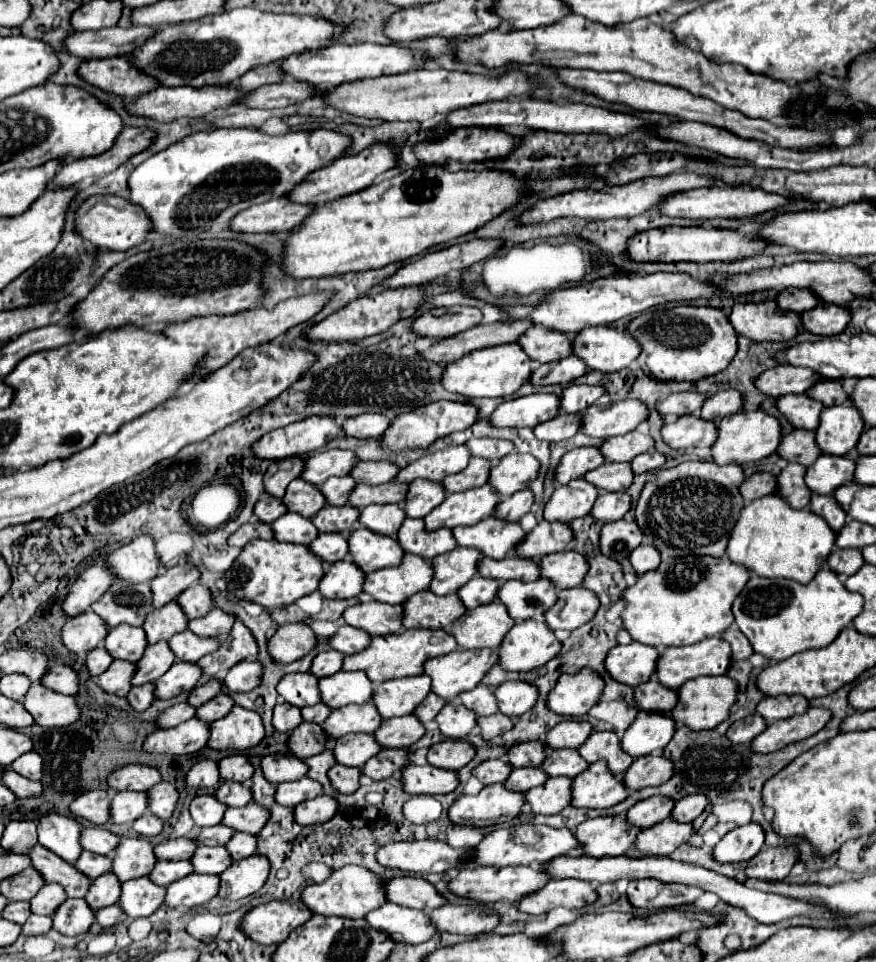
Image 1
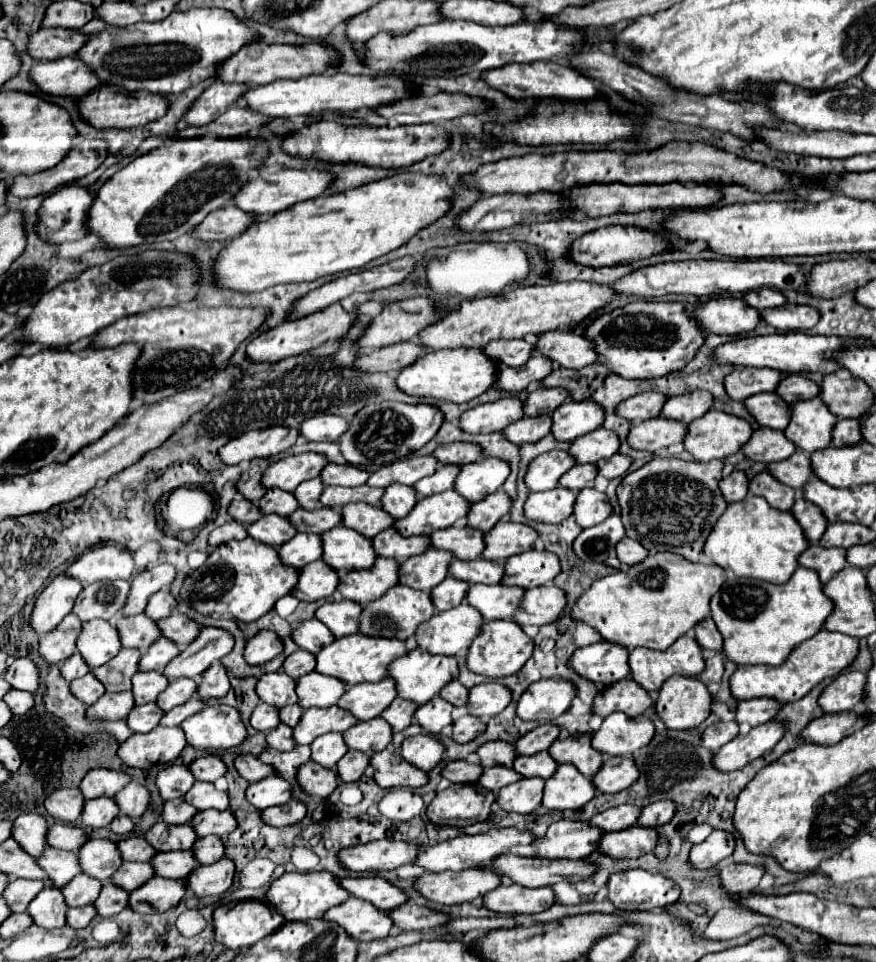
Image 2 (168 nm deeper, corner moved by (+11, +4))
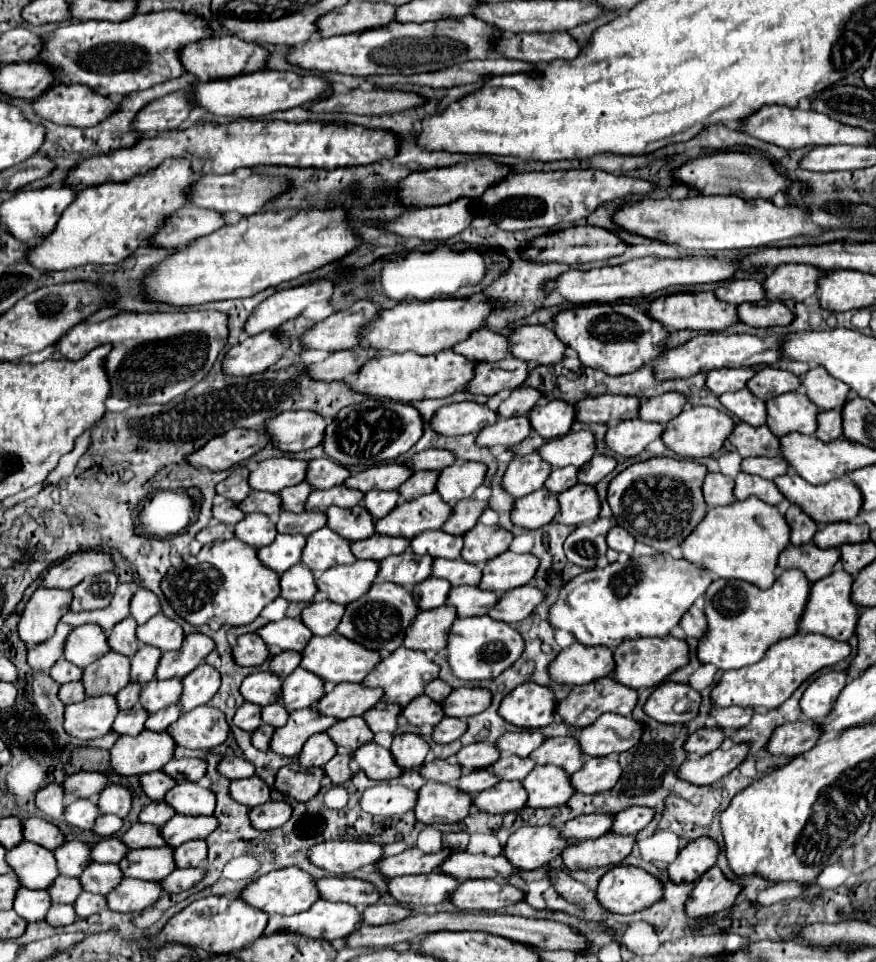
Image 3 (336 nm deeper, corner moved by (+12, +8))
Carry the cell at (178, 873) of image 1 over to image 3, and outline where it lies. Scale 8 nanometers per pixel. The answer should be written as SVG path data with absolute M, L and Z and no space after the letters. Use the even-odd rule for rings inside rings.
M90 863L84 873L80 875L80 883L84 891L108 895L120 881L124 879L124 873L120 873L120 867L116 863Z

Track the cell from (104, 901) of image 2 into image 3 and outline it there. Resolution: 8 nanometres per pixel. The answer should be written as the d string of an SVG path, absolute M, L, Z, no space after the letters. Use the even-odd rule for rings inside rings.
M80 893L80 897L76 899L74 903L74 909L76 909L76 915L80 919L86 919L102 909L108 907L108 901L106 897L100 897L100 895L92 895L92 893Z

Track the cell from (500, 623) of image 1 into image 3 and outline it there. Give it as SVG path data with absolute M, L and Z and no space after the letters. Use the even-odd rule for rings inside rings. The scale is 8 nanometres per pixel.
M452 605L420 611L408 627L404 647L414 651L446 649L448 629L452 627L452 621L456 621L456 609L452 609Z

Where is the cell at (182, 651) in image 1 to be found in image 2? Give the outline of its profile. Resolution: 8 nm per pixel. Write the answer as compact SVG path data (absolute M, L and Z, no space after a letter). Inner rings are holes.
M163 637L155 641L139 659L139 671L161 671L179 653L177 645L169 645Z

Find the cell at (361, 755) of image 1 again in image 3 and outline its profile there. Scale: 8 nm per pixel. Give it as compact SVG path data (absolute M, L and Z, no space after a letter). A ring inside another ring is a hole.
M316 733L300 751L298 763L302 767L324 767L336 755L336 743L328 737L328 733Z

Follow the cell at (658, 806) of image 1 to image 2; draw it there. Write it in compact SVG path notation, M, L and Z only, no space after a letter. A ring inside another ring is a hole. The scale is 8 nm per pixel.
M621 805L617 809L607 809L605 813L599 813L589 823L595 825L595 827L599 827L599 829L603 829L605 833L623 831L623 829L635 825L639 811L641 809L633 809L633 805Z

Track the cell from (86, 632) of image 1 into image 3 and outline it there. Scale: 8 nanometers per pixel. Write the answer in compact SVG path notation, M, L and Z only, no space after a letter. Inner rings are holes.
M60 623L52 639L28 647L28 665L34 671L50 671L50 667L64 655L64 641L68 639L68 633L72 631L72 625Z

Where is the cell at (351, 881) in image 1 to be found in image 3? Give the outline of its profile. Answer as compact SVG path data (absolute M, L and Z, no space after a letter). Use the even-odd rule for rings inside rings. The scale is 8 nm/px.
M286 867L286 869L270 871L270 873L258 877L254 883L250 883L242 891L242 899L248 905L266 911L268 915L272 915L272 913L294 915L294 913L302 913L304 909L310 909L320 899L320 891L316 889L316 879L310 873L306 873L298 867Z

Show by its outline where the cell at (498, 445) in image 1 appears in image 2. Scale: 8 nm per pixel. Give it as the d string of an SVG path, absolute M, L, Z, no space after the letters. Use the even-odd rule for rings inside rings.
M453 443L453 445L441 445L433 453L441 465L467 465L481 457L481 449L473 443Z

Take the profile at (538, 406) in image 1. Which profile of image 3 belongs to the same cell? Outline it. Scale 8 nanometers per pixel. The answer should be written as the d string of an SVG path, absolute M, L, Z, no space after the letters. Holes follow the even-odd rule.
M452 403L444 405L432 417L432 429L440 435L476 435L486 425L498 421L498 413L484 403Z

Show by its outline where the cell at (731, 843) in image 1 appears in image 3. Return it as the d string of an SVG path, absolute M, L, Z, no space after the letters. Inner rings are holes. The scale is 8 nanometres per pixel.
M698 837L694 841L690 841L678 853L676 861L668 865L670 879L674 879L676 883L696 881L716 863L718 853L720 853L720 847L710 837Z

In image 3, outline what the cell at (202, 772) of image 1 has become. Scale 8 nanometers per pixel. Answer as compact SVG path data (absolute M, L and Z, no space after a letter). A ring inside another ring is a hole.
M152 771L152 773L144 773L140 777L140 785L142 791L152 799L152 801L162 801L164 793L168 793L168 789L172 789L172 785L176 785L178 781L174 781L172 777L168 777L164 771Z

